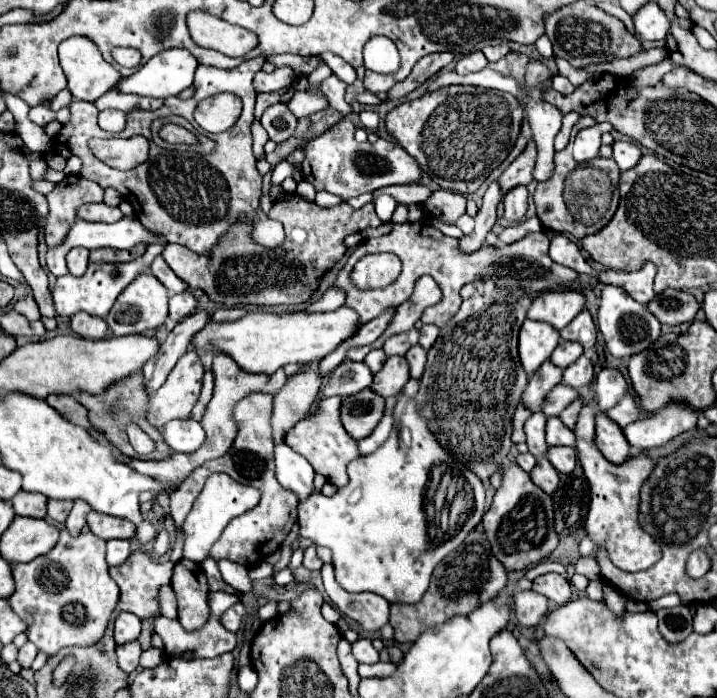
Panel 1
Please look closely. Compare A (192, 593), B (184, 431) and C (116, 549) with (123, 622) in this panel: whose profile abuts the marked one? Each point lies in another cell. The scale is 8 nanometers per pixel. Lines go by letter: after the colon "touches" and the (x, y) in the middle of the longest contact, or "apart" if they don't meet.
A: apart
B: apart
C: apart

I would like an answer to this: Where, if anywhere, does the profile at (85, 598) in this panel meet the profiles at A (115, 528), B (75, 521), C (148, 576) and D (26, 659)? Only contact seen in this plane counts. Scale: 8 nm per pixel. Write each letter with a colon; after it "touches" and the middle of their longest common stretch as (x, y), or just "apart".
A: touches (96, 534)
B: touches (75, 534)
C: touches (118, 588)
D: touches (34, 644)

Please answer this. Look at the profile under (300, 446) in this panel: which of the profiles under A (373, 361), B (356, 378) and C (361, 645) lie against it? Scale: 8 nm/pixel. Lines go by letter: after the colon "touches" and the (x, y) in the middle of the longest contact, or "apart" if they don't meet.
A: apart
B: touches (332, 395)
C: apart

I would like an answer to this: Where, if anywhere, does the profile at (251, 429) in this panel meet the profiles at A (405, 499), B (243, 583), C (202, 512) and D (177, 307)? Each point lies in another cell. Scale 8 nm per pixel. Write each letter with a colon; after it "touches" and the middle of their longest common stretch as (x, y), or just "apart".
A: touches (297, 510)
B: touches (234, 562)
C: touches (234, 517)
D: apart

